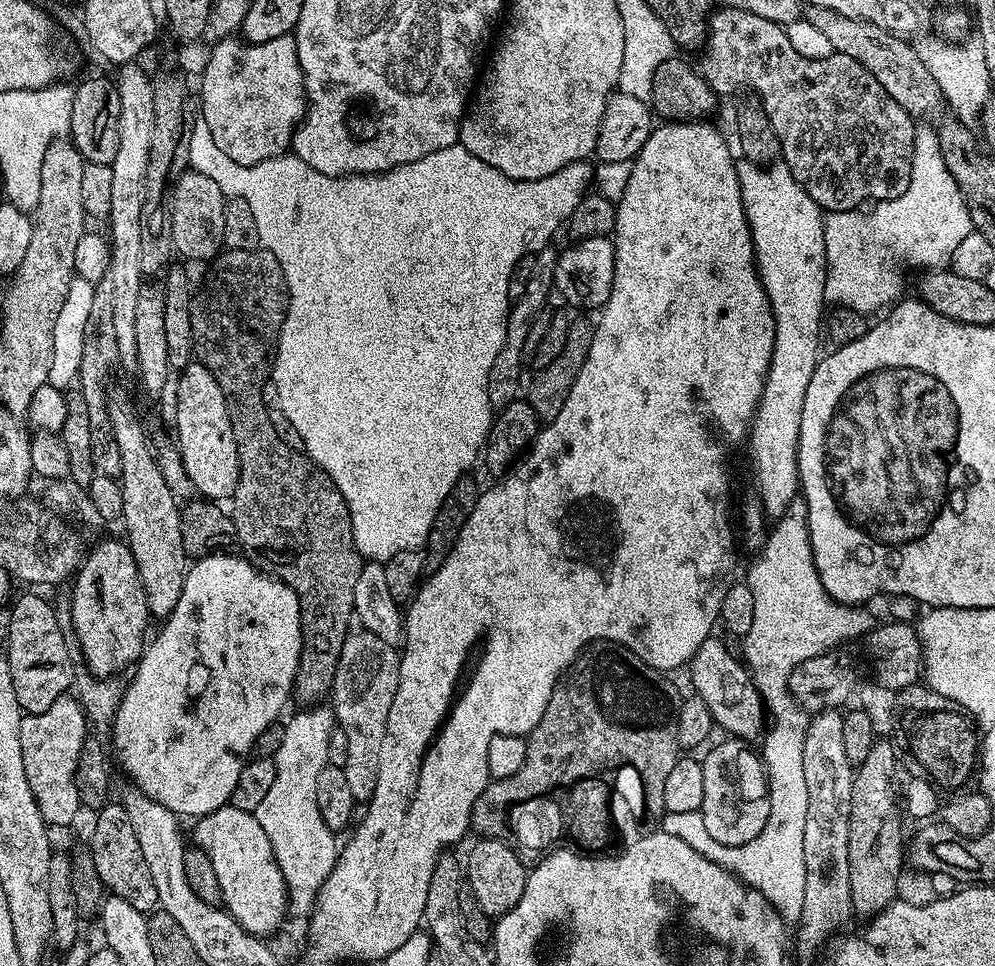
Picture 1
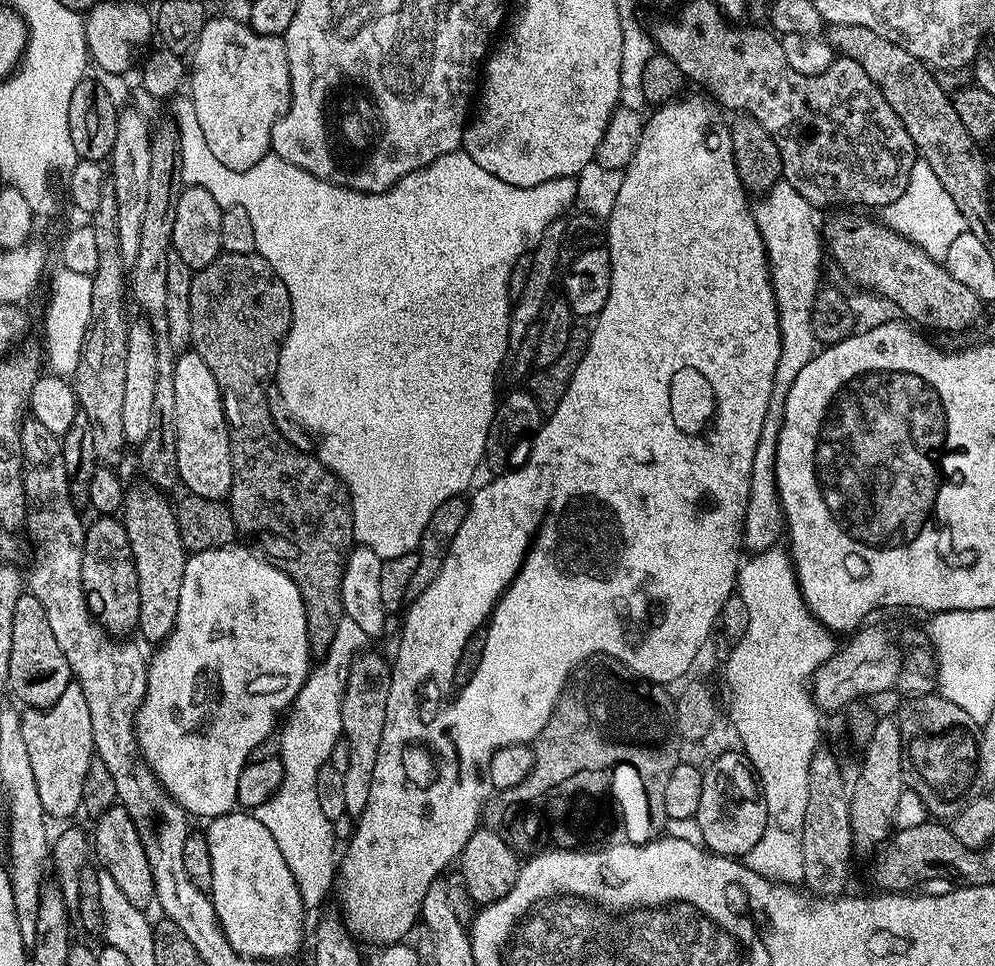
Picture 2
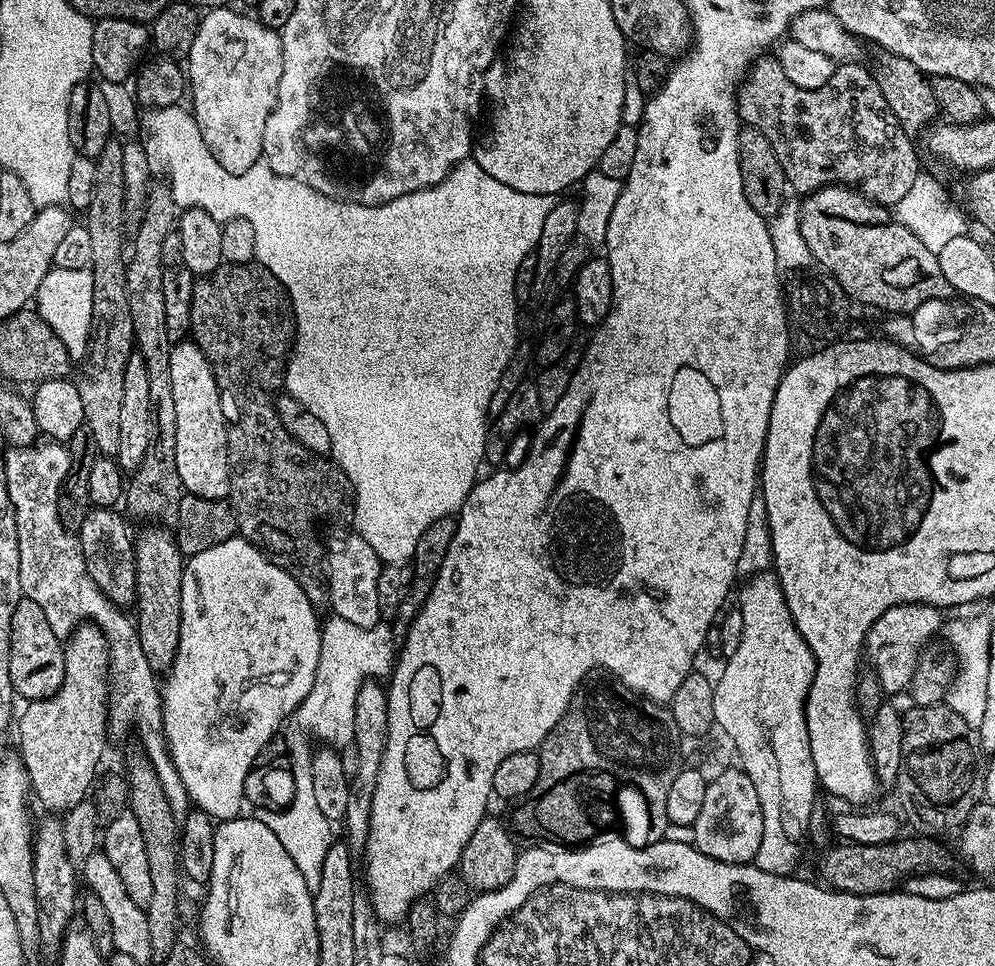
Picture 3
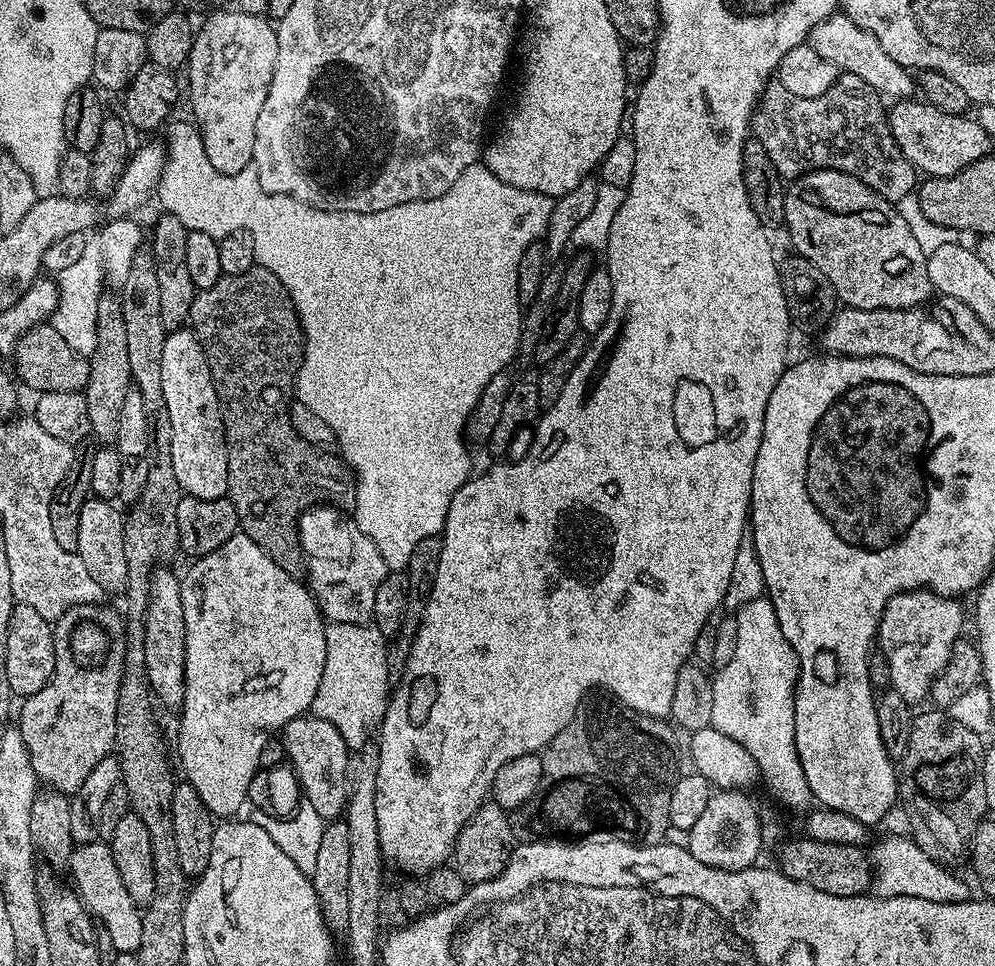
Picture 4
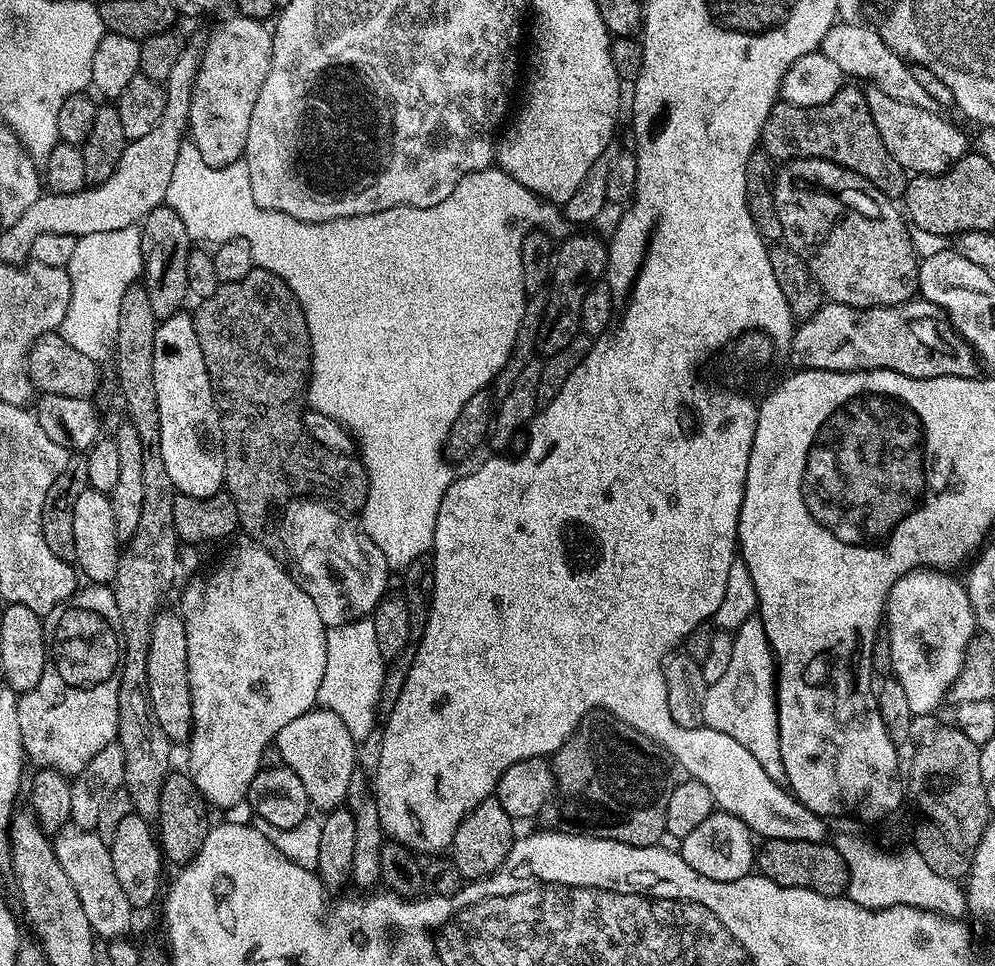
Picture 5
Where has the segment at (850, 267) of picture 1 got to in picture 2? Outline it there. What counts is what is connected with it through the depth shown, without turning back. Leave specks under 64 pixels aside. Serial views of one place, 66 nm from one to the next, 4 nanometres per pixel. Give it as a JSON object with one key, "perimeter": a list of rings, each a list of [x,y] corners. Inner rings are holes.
{"perimeter":[[[923,158],[917,159],[914,170],[910,170],[910,182],[902,198],[890,202],[882,210],[882,220],[895,232],[918,245],[930,258],[938,261],[943,261],[946,250],[950,250],[954,238],[966,231],[962,214],[958,206],[954,206],[954,198],[946,194],[942,182],[938,182],[938,174],[930,170]]]}

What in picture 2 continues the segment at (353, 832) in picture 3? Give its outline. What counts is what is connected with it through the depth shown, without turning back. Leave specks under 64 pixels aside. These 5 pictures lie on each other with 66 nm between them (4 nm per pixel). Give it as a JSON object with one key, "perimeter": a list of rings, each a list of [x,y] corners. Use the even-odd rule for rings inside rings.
{"perimeter":[[[365,650],[355,657],[346,678],[346,690],[342,698],[343,737],[350,744],[350,766],[343,774],[342,798],[344,811],[358,818],[370,802],[370,782],[374,774],[374,762],[378,758],[378,746],[382,742],[382,726],[386,726],[386,698],[390,698],[392,670],[389,661],[383,660],[373,650]]]}

